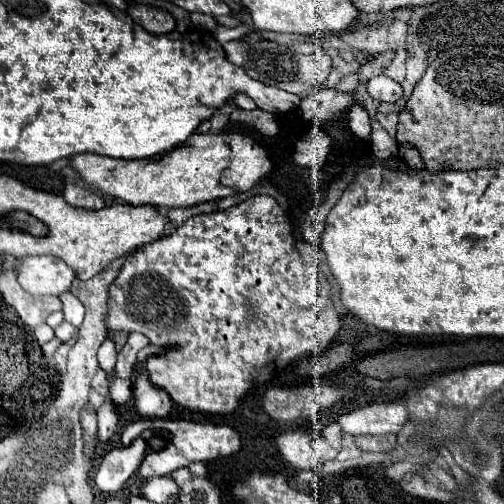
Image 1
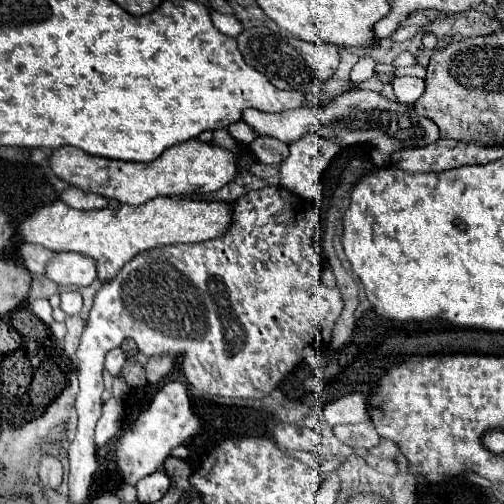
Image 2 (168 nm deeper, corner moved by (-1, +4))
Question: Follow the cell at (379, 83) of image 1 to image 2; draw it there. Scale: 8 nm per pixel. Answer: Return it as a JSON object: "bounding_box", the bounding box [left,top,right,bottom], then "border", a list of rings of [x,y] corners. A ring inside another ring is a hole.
{"bounding_box":[391,77,425,103],"border":[[[393,77],[391,83],[395,89],[395,97],[403,103],[415,103],[425,91],[425,81],[419,77]]]}

